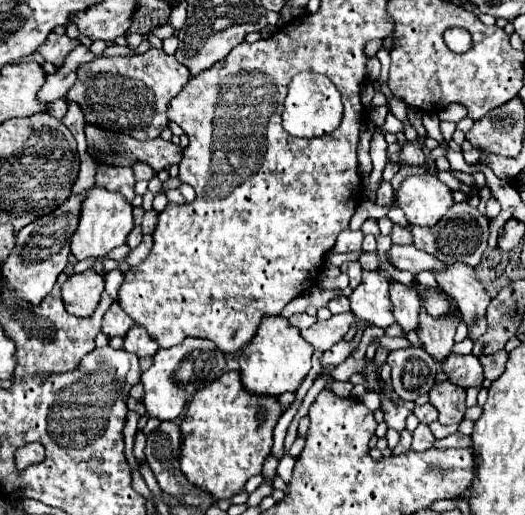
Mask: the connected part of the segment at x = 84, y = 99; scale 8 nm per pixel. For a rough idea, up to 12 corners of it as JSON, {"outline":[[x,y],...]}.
{"outline":[[161,48],[99,58],[65,98],[87,122],[157,138],[189,70]]}

